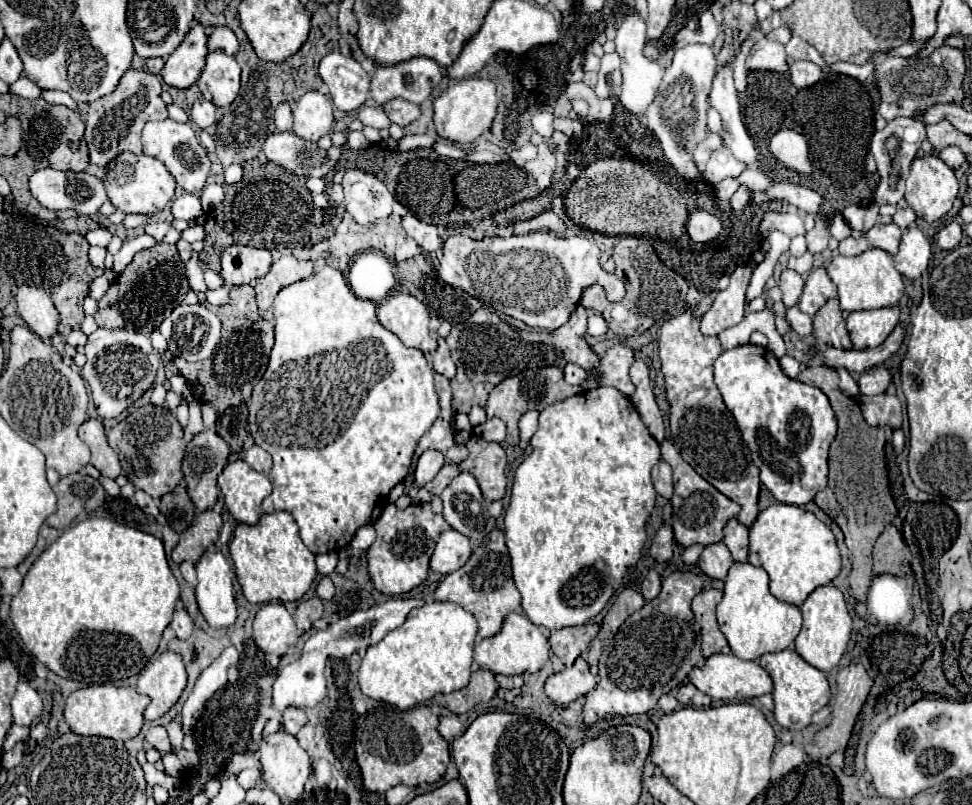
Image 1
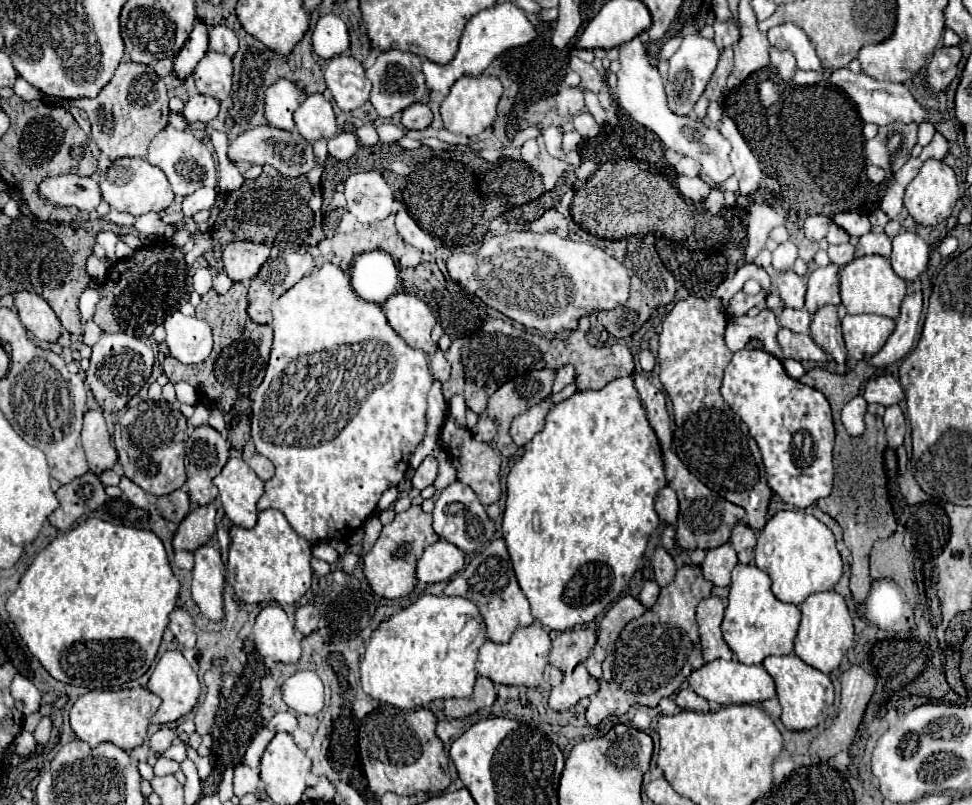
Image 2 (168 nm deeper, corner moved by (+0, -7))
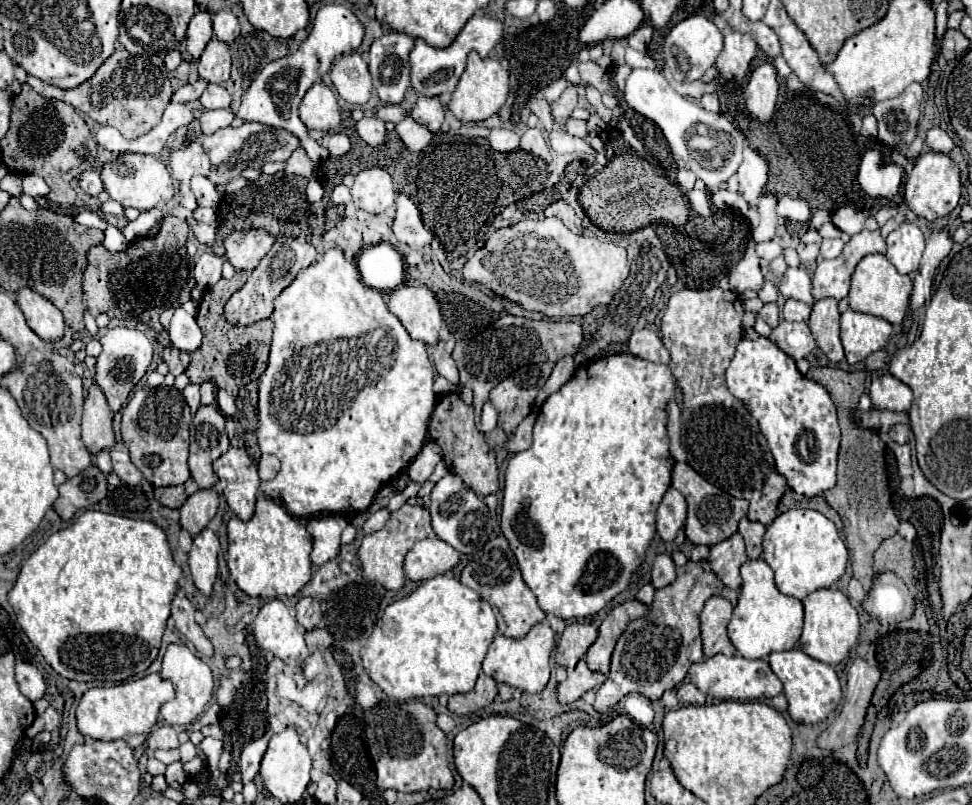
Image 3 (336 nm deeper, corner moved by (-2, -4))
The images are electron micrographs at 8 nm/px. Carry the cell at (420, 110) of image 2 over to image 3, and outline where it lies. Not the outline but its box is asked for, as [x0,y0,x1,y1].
[411,96,443,132]

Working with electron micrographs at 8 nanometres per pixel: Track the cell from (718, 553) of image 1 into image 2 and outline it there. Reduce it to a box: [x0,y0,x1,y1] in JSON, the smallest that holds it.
[701,543,737,587]

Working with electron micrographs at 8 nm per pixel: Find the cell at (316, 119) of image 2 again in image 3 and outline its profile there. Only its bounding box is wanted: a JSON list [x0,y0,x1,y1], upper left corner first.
[299,82,341,132]

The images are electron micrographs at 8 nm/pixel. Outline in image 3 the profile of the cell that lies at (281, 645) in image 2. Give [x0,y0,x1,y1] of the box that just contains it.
[253,600,307,666]

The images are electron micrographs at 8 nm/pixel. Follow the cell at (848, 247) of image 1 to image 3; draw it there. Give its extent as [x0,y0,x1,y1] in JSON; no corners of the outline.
[819,238,843,258]

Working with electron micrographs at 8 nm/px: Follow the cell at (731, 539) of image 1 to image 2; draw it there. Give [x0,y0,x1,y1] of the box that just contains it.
[731,523,757,563]

